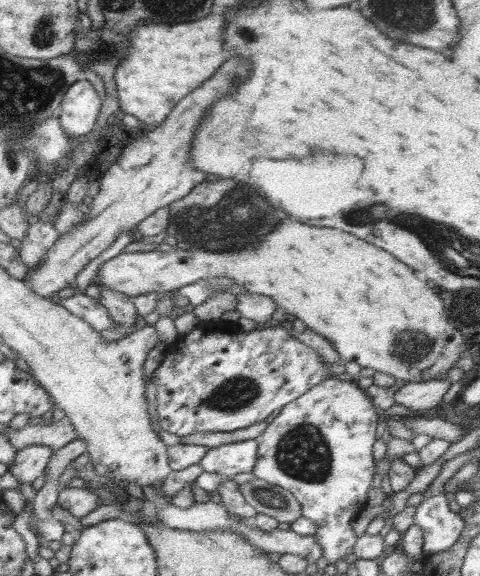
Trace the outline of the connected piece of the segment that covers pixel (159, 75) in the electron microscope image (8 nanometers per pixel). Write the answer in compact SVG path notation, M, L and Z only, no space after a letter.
M207 16L199 22L185 24L139 24L131 32L131 46L128 46L127 56L115 69L114 79L117 85L120 110L138 118L146 128L160 125L175 105L192 90L202 86L211 78L224 63L228 54L224 49L225 18L223 16Z

